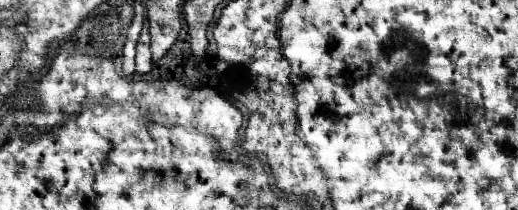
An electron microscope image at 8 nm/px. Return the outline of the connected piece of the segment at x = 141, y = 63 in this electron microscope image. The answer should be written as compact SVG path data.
M144 32L144 36L142 36L140 42L138 42L138 48L136 48L136 72L138 72L138 74L148 74L150 70L152 70L150 44L148 44L146 32Z

